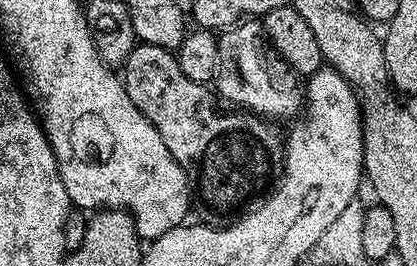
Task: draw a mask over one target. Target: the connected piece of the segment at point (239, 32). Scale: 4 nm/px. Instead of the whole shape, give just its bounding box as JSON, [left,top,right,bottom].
[214,19,306,119]

